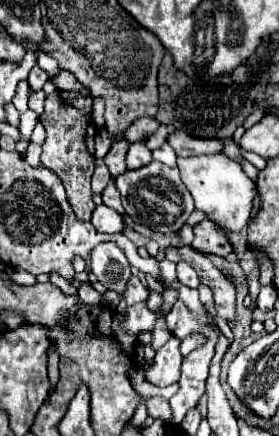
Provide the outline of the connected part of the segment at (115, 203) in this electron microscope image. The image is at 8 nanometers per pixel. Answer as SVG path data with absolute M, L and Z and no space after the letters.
M114 177L110 179L108 187L104 189L104 193L102 193L102 201L104 201L104 205L116 209L118 213L124 213L122 203L120 203L120 193L118 193L118 189L116 189L116 179L114 179Z

